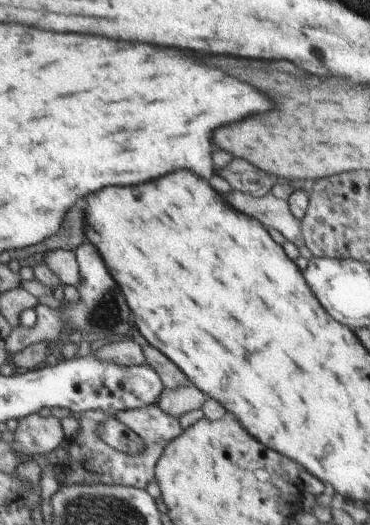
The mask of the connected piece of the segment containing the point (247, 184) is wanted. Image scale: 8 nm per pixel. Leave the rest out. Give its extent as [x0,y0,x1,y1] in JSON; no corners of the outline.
[217,158,276,197]

